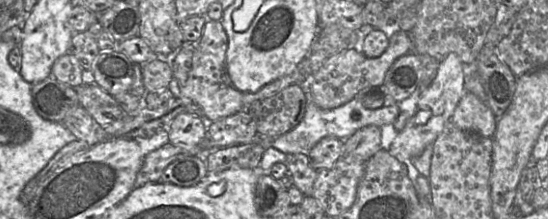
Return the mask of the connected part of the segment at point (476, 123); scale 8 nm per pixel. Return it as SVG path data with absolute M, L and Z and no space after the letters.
M465 92L451 117L451 122L464 132L492 138L497 119L485 102L474 94Z

